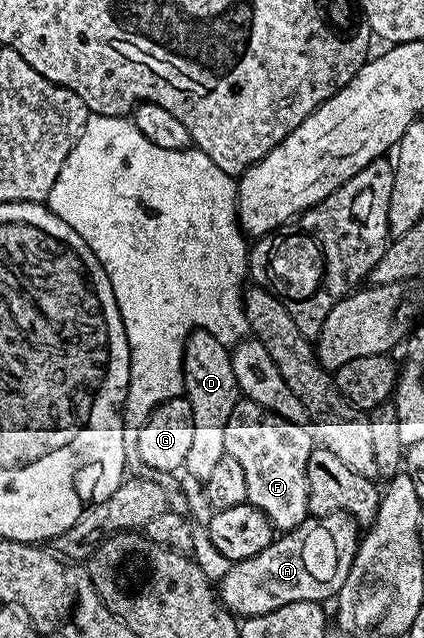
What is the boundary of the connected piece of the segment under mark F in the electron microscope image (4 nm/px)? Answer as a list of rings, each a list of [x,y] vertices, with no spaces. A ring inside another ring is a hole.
[[[242,398],[231,409],[223,429],[225,453],[235,457],[247,476],[247,501],[272,521],[278,532],[295,530],[310,518],[307,468],[315,444],[308,426],[292,423],[274,411]]]

